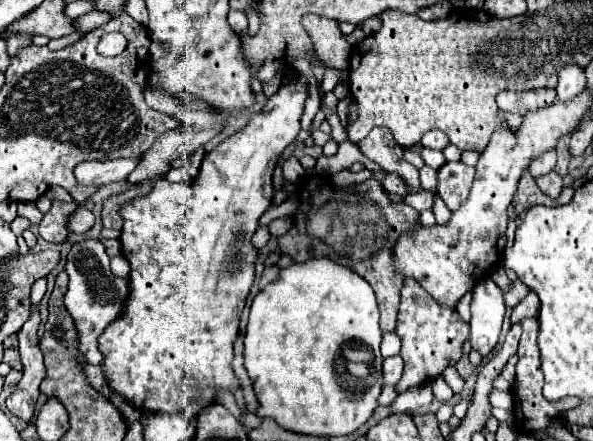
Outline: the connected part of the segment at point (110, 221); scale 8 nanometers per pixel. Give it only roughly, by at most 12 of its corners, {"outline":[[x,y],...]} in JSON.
{"outline":[[150,179],[104,201],[104,227],[122,229],[118,207],[150,191]]}

